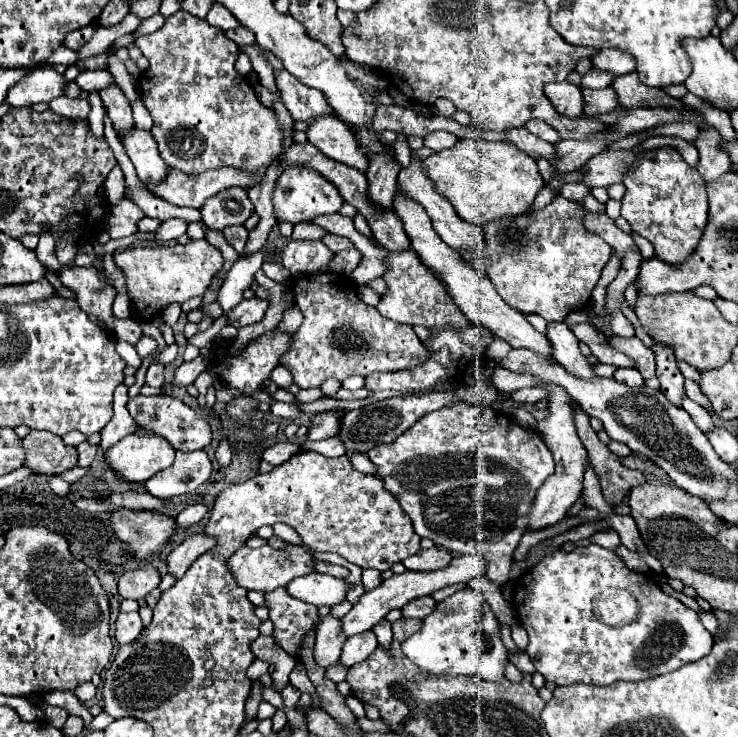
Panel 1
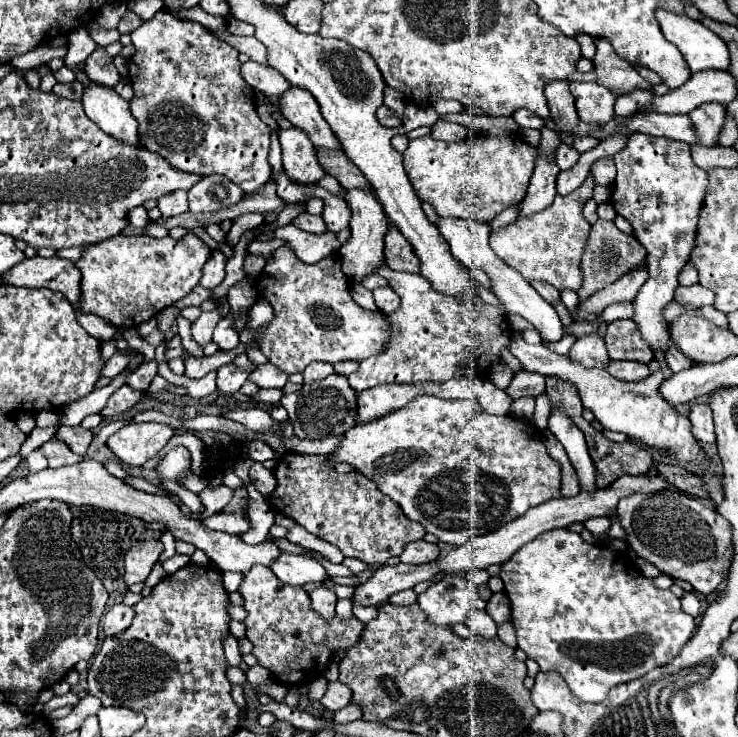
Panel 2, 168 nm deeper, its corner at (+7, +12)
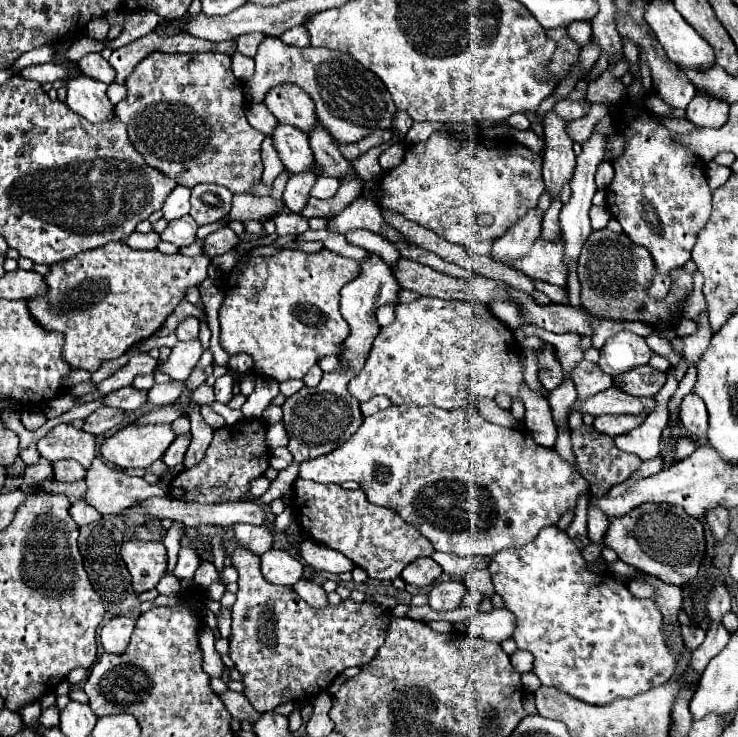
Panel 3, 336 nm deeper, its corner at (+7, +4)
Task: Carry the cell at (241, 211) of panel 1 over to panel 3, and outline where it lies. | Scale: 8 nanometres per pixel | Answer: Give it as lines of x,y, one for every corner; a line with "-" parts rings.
197,184
191,192
191,216
203,226
225,218
231,210
231,192
217,184

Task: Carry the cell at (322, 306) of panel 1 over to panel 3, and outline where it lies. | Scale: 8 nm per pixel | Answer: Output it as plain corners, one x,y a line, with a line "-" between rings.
283,250
275,256
249,256
247,252
239,254
239,260
237,260
237,266
239,268
239,274
237,274
237,284
235,286
229,286
225,288
225,298
223,298
223,304
219,308
219,324
221,324
221,346
227,354
249,354
253,358
253,372
259,374
259,376
267,376
267,378
275,378
277,382
283,382
283,380
289,380
289,378
303,378
309,368
313,364
317,364
319,358
323,356
337,356
341,354
341,344
345,342
345,336
349,336
349,326
347,322
343,320
341,312
339,312
339,292
341,288
345,286
347,280
353,280
359,276
359,262
355,260
349,260
349,258
343,258
339,254
333,254
329,250
321,250
317,254
305,254
305,252
299,252
299,250

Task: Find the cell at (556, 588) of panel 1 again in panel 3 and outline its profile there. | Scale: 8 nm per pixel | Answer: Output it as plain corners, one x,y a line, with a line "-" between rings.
557,526
543,528
537,534
537,538
533,542
529,542
527,546
523,546
523,548
511,548
511,550
505,550
505,552
499,552
497,556
493,556
491,564
489,564
489,572
491,572
491,580
493,580
495,592
505,600
505,608
511,610
515,614
515,618
517,618
517,628
515,628
513,640
517,642
517,648
529,650
535,656
535,668
533,668
533,672
537,674
537,678
541,680
541,684
555,686
555,688
567,692
569,696
573,696
577,700
583,700
587,704
599,704
599,706
603,706
603,704
613,702
615,698
629,698
629,696
647,692
649,688
661,686
663,682
667,682
673,676
675,666
677,666
677,658
673,656
673,652
667,648
667,644
663,640
663,626
665,626
665,622
663,622
663,616
661,616
659,608
653,604
653,600
651,598
635,598
627,590
627,586
615,582
609,572
603,572
603,574
589,572
585,568
585,560
583,560
579,548

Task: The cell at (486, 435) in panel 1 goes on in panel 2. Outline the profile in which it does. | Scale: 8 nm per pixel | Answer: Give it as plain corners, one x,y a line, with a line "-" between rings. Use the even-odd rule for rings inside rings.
419,396
417,400
411,400
405,408
397,410
397,412
391,412
389,416
383,416
381,420
375,420
375,422
369,422
369,424
361,424
361,426
353,426
347,434
345,434
345,440
341,442
341,446
327,454
329,462
335,464
335,462
349,462
353,468
357,468
361,474
365,474
369,480
375,480
377,488
389,496
391,500
395,500
401,510
405,512
405,516
413,522
419,522
421,526
425,526
427,530
427,524
429,524
429,532
437,534
437,538
445,544
451,544
451,546
461,546
461,544
467,544
471,538
475,536
481,536
481,534
487,534
487,532
493,532
497,528
501,528
503,524
523,516
529,508
533,506
539,506
551,498
557,498
559,496
559,486
561,486
561,468
559,464
547,454
545,450
545,444
541,440
541,434
537,432
535,426
527,426
529,422
523,422
515,416
491,416
487,412
481,410
481,406
473,400
443,400
443,398
437,398
437,396
-
529,492
529,494
527,494
-
435,506
443,506
445,510
439,512
439,508

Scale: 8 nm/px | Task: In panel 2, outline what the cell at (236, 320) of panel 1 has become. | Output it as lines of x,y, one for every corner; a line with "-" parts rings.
213,308
211,312
203,312
203,314
191,324
191,336
193,336
201,346
205,346
205,344
211,340
213,328
217,326
219,320
221,320
221,310
219,310
219,308

